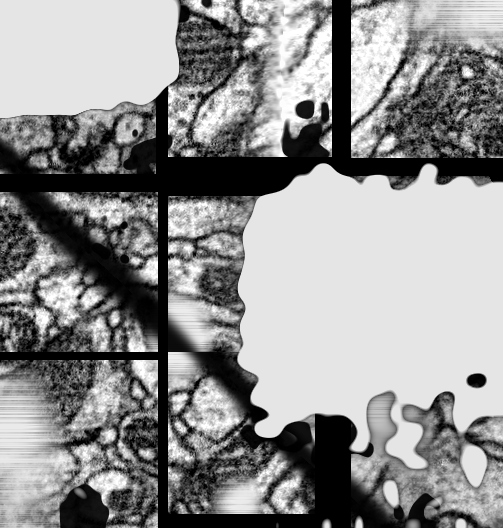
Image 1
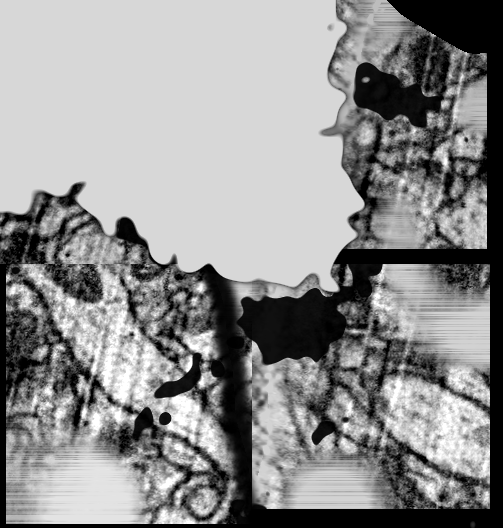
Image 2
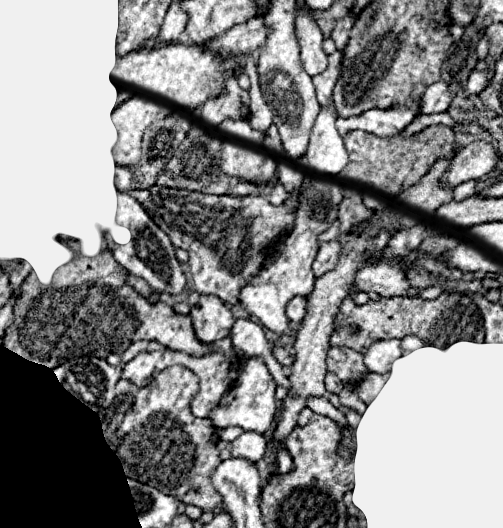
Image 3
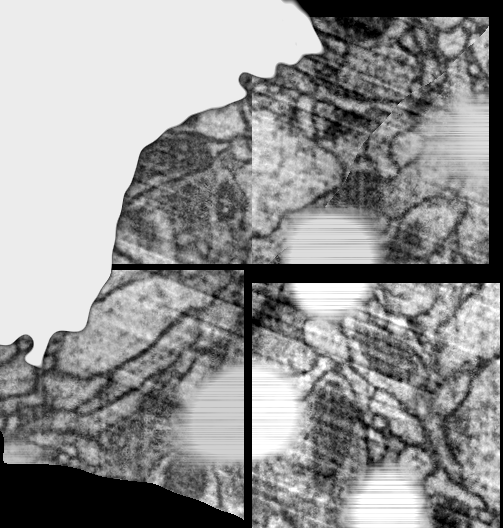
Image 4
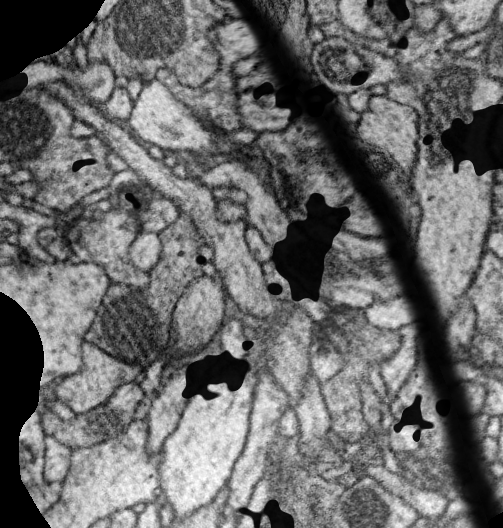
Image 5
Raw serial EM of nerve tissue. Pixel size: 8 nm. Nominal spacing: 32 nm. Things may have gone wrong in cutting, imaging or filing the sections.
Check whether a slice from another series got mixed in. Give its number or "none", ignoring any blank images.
none

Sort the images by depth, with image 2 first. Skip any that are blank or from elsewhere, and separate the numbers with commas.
2, 1, 5, 4, 3

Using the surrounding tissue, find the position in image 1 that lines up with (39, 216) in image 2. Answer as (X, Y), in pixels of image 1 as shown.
(177, 467)

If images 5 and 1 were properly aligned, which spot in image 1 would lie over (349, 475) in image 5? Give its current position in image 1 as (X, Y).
(466, 149)

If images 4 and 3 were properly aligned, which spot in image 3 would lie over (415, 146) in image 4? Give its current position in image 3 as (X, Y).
(373, 352)

